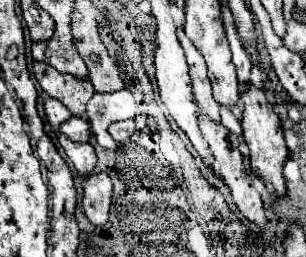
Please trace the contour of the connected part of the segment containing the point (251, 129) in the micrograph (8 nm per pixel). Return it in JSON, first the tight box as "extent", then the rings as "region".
{"extent":[240,86,288,196],"region":[[[248,86],[242,94],[240,100],[244,104],[244,120],[242,120],[242,128],[244,128],[244,140],[250,148],[250,166],[252,172],[264,182],[268,184],[276,196],[284,196],[286,194],[286,180],[282,174],[284,162],[288,160],[288,148],[284,142],[284,130],[280,124],[280,118],[274,114],[272,104],[266,100],[266,94],[262,88],[254,88]]]}

